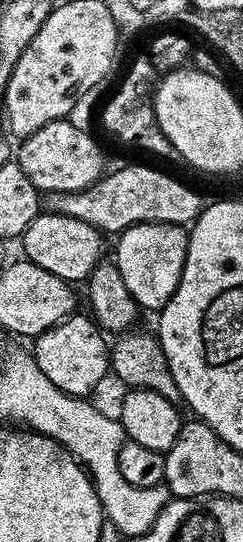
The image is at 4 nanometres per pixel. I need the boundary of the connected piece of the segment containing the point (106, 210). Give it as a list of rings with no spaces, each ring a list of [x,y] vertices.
[[[122,166],[107,173],[89,190],[71,194],[50,194],[49,209],[63,218],[75,218],[103,235],[118,236],[130,226],[144,222],[189,227],[204,209],[204,201],[190,186],[154,166]]]

